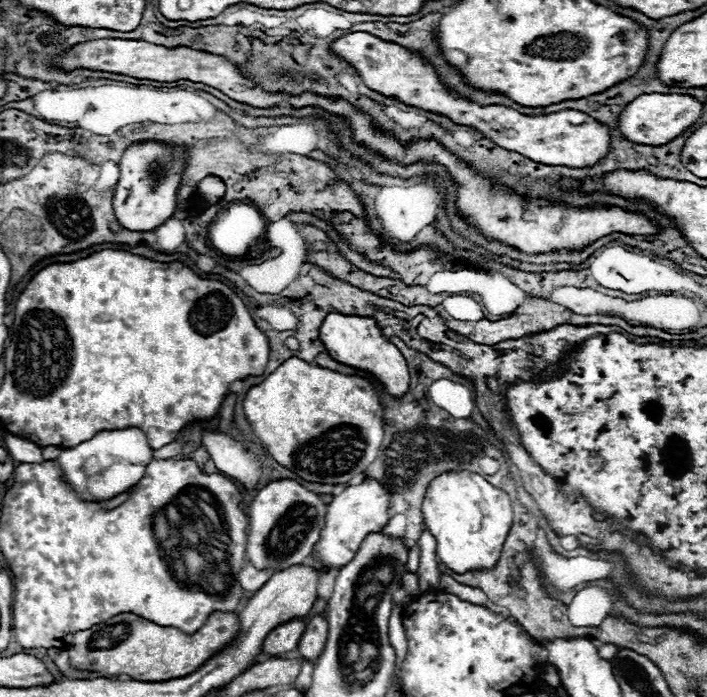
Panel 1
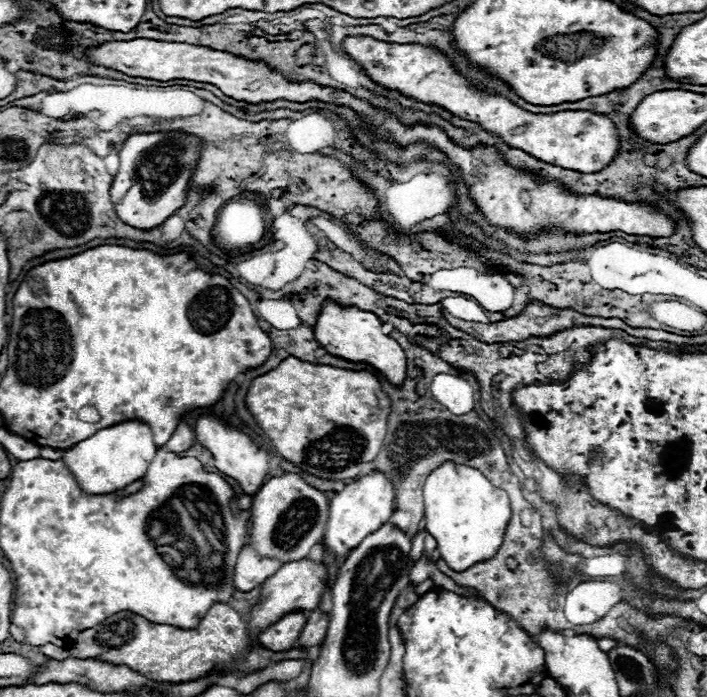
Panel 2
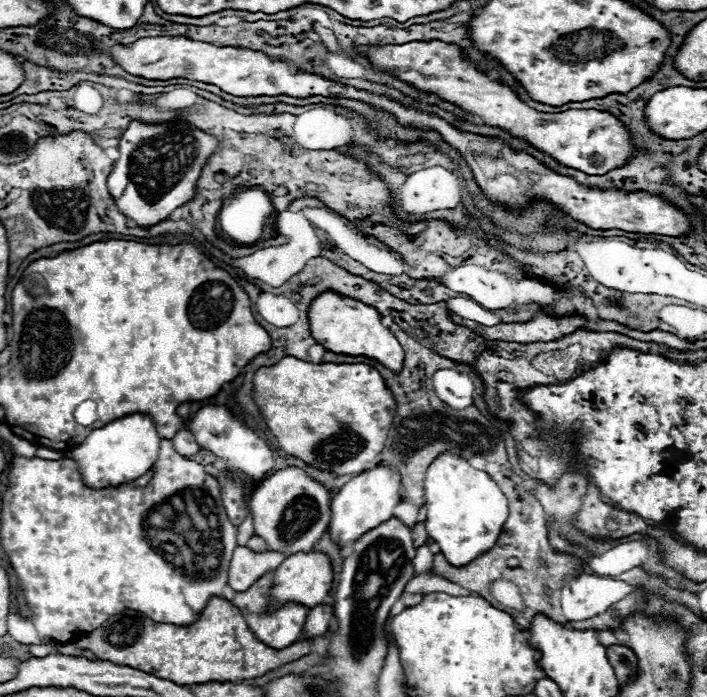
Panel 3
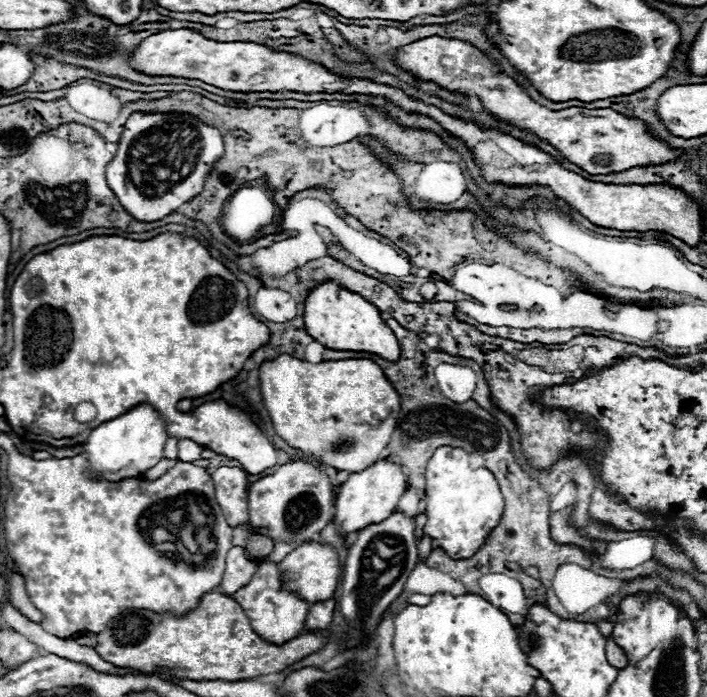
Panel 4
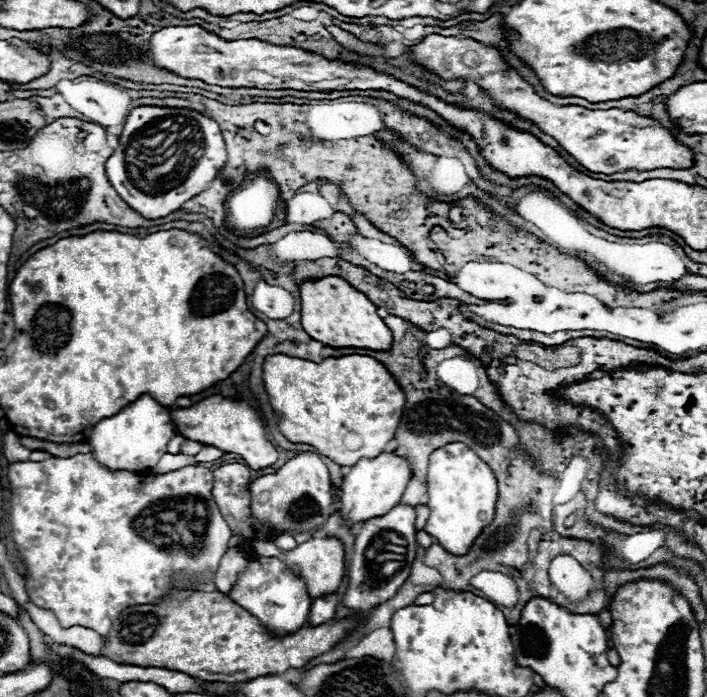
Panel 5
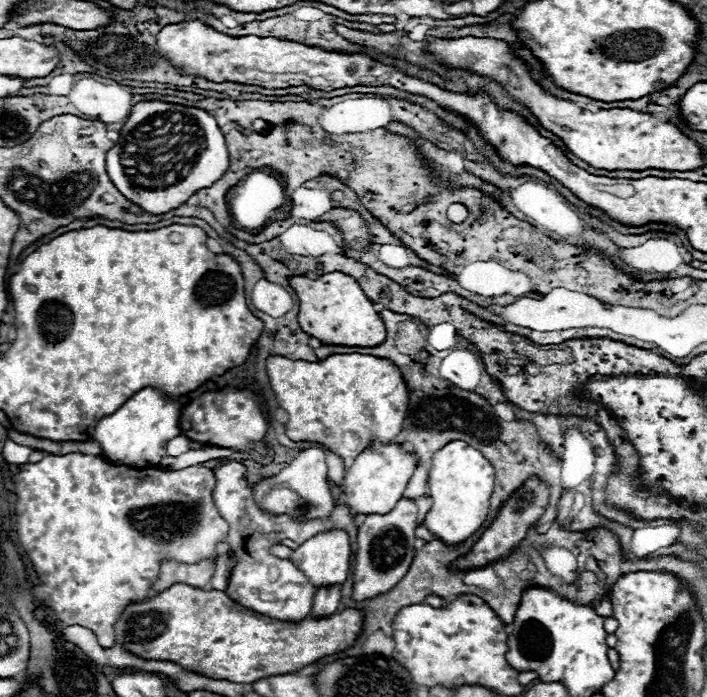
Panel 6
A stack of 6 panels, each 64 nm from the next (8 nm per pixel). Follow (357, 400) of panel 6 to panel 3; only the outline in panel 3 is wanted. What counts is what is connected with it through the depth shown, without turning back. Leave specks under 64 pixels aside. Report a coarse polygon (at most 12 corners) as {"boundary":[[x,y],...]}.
{"boundary":[[292,356],[252,400],[286,454],[336,476],[382,452],[376,368]]}

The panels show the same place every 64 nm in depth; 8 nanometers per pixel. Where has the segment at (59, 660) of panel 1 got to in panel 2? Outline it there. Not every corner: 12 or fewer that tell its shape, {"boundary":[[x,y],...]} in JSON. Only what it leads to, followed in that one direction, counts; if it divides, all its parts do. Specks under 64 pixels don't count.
{"boundary":[[40,646],[42,654],[54,660],[66,660],[70,656],[58,646]]}

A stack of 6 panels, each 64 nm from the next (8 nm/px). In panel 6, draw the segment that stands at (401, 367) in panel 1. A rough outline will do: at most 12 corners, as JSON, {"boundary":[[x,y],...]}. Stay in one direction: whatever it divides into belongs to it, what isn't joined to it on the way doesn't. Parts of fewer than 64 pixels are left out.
{"boundary":[[340,272],[292,276],[300,328],[334,346],[380,346],[386,326]]}

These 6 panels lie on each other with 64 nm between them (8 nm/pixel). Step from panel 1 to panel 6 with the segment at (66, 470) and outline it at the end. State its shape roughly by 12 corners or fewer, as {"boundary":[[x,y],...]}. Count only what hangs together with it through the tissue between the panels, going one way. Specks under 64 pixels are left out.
{"boundary":[[154,388],[104,416],[110,464],[156,466],[180,436],[180,404]]}

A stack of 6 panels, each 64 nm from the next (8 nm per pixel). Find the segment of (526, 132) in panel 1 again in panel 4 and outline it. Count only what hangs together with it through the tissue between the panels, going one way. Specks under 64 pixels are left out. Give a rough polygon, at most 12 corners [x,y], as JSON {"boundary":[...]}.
{"boundary":[[430,36],[394,62],[476,96],[588,174],[678,158],[614,110],[536,104],[468,42]]}

